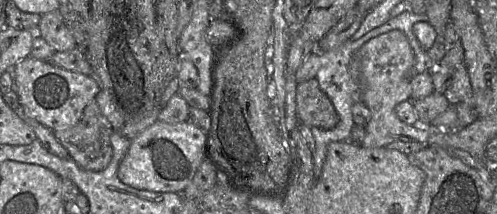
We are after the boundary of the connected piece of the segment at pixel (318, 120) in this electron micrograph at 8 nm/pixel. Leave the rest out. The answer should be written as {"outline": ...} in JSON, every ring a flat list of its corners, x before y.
{"outline":[[315,78,297,84,295,103,300,124,330,130,335,128,339,122,339,116,331,100,320,89,319,83]]}

